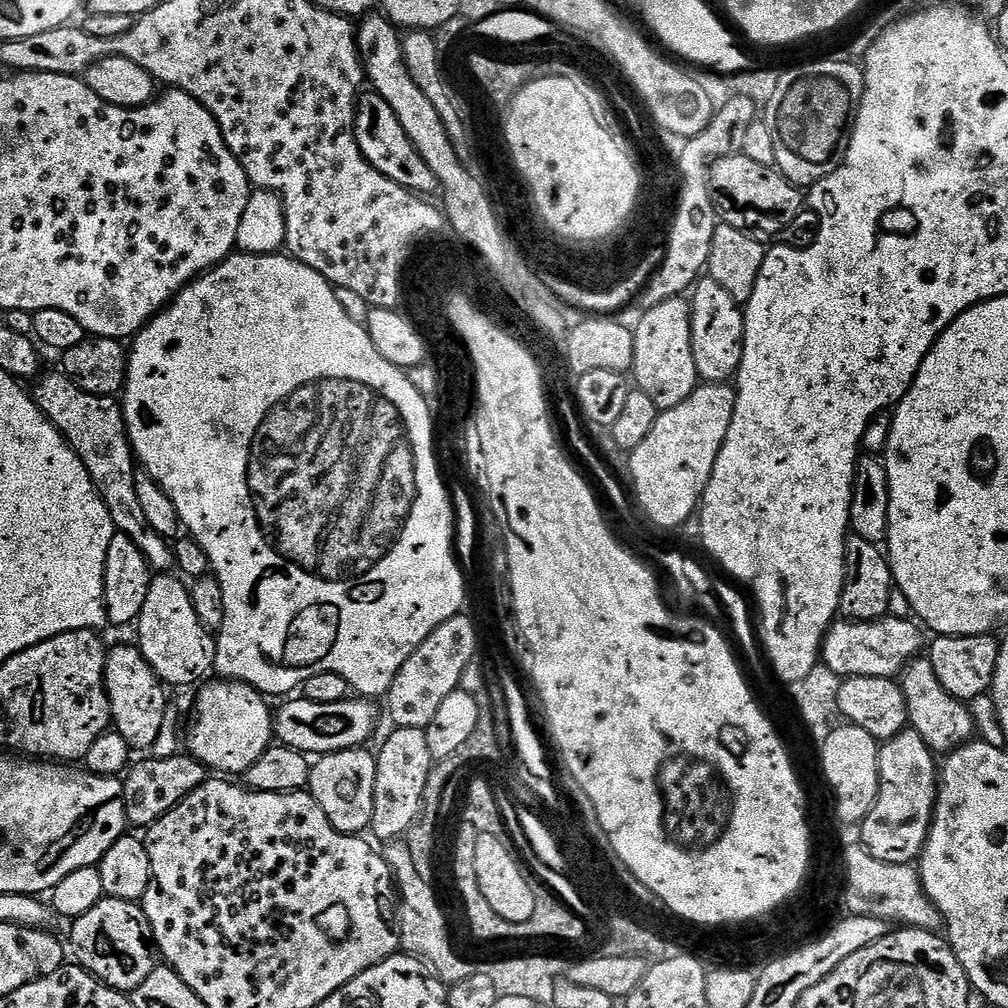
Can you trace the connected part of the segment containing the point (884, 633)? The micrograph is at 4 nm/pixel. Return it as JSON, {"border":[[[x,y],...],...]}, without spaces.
{"border":[[[887,615],[882,620],[850,620],[844,618],[833,623],[824,636],[822,664],[829,667],[834,674],[841,678],[869,676],[870,678],[886,678],[890,680],[899,677],[904,669],[908,667],[909,662],[917,659],[925,651],[926,640],[924,644],[923,634],[925,635],[921,625],[915,619],[903,616]]]}

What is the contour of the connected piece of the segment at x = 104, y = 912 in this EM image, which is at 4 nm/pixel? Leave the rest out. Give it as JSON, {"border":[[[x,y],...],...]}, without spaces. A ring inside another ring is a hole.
{"border":[[[105,898],[98,902],[98,906],[94,906],[94,910],[86,910],[86,914],[71,921],[70,927],[72,927],[70,952],[71,955],[72,952],[76,955],[75,963],[118,992],[125,994],[135,992],[158,967],[152,927],[139,903]]]}

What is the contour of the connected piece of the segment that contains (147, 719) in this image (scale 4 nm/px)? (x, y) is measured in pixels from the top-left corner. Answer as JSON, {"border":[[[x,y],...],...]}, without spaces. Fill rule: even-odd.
{"border":[[[120,644],[117,648],[107,649],[108,657],[104,663],[104,689],[108,691],[108,701],[112,711],[111,727],[122,738],[126,738],[129,749],[133,753],[144,752],[152,748],[160,740],[164,732],[164,711],[168,708],[168,696],[165,685],[156,677],[156,671],[146,662],[146,658],[140,653],[139,647],[128,644]]]}

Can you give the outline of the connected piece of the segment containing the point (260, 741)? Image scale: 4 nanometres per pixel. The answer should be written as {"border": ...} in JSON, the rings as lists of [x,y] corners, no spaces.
{"border":[[[205,683],[196,696],[196,709],[188,728],[187,751],[213,773],[236,778],[248,772],[264,751],[273,747],[274,712],[268,709],[269,701],[247,684],[216,683],[220,684]]]}

